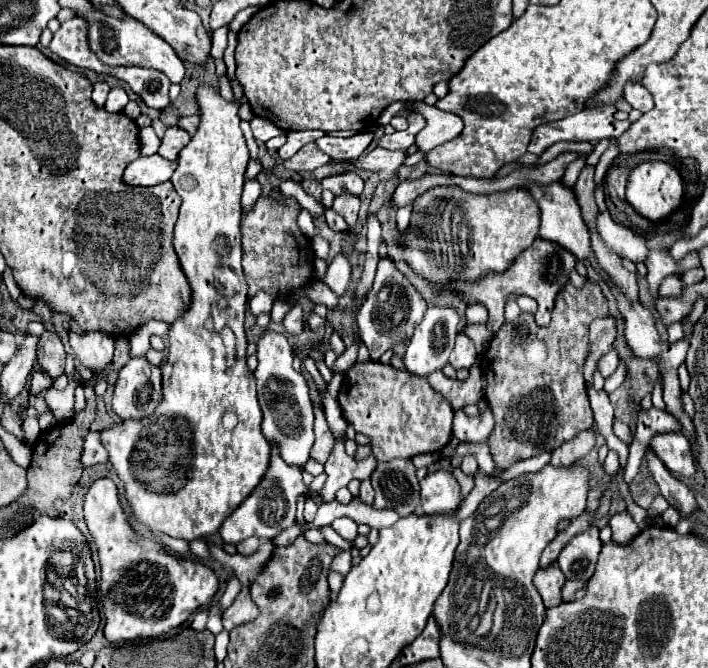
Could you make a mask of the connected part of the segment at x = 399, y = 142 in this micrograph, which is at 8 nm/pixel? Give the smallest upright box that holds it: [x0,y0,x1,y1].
[378,130,410,150]

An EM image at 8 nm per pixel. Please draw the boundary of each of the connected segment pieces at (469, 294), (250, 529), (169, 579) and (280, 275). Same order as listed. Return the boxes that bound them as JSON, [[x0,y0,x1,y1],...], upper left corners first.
[[432,238,576,334],[222,450,306,544],[84,478,218,642],[242,196,314,296]]

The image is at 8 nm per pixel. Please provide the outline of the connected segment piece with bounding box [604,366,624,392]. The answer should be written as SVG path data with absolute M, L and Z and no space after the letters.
M618 366L618 370L606 380L604 390L606 390L606 392L612 392L612 390L616 390L622 382L624 382L624 366Z

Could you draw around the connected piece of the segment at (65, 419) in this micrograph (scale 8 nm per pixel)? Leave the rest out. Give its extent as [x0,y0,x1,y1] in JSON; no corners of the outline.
[38,370,82,424]

